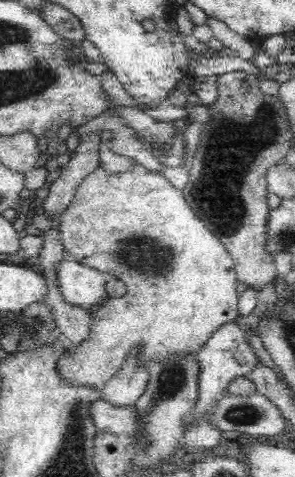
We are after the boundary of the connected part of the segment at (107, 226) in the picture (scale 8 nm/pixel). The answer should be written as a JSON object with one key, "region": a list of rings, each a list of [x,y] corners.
{"region":[[[135,164],[133,168],[123,174],[107,174],[105,170],[100,166],[100,168],[92,174],[89,174],[79,184],[77,190],[73,193],[73,198],[71,198],[71,204],[63,210],[61,213],[60,221],[60,238],[64,248],[67,248],[67,255],[69,257],[77,259],[81,263],[90,268],[95,268],[99,270],[102,274],[107,276],[113,276],[120,279],[126,285],[126,293],[119,298],[109,297],[103,306],[101,306],[96,312],[89,313],[91,317],[91,332],[87,336],[87,340],[69,350],[67,356],[63,356],[60,362],[57,362],[57,369],[59,373],[69,379],[69,381],[77,381],[81,385],[95,385],[97,390],[104,390],[105,382],[110,380],[117,372],[119,372],[119,367],[123,362],[125,353],[132,346],[141,346],[141,360],[146,366],[146,362],[149,360],[165,360],[169,353],[186,353],[189,351],[195,351],[195,353],[201,350],[204,342],[210,337],[210,334],[221,324],[225,322],[233,322],[237,318],[239,312],[237,311],[237,301],[239,296],[237,296],[237,283],[238,279],[234,270],[234,262],[231,255],[227,252],[225,245],[218,240],[218,238],[210,231],[203,222],[195,215],[195,212],[191,210],[189,205],[185,203],[183,199],[182,191],[171,185],[164,174],[161,173],[149,173],[149,171],[143,169],[141,165]]]}

